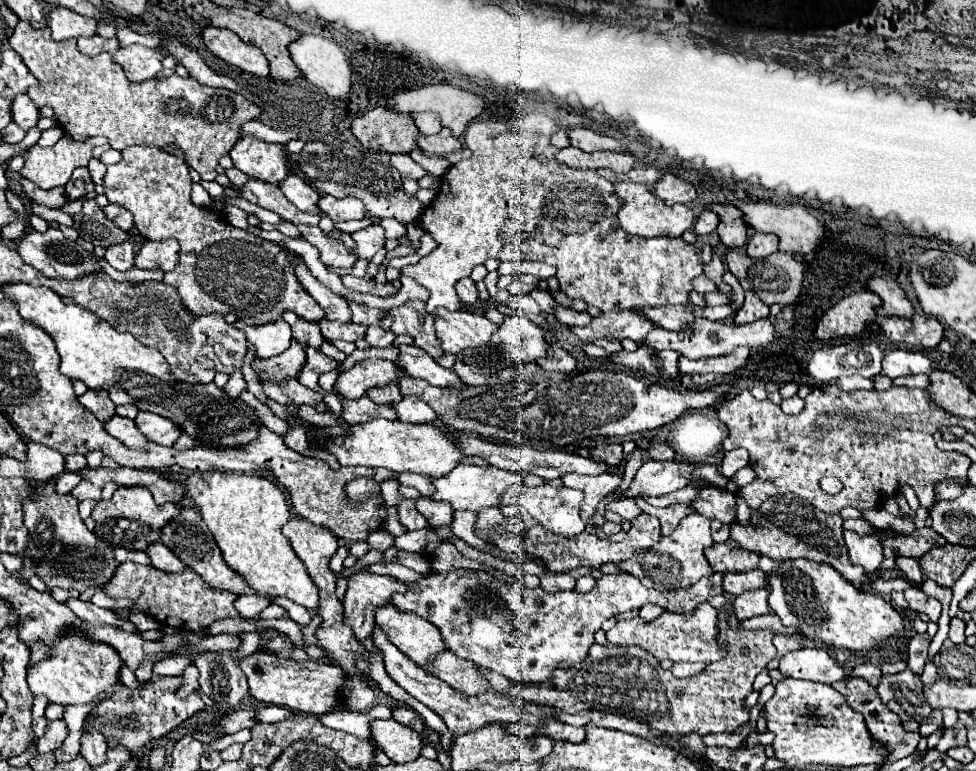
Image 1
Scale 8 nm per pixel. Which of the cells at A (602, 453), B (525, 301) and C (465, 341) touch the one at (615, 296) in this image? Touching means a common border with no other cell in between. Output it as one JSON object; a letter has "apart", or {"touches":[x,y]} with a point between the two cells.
{"A":"apart","B":"apart","C":{"touches":[445,308]}}

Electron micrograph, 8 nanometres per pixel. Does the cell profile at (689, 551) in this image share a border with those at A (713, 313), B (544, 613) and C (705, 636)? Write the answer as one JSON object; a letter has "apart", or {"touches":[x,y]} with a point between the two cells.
{"A":"apart","B":{"touches":[661,590]},"C":"apart"}

